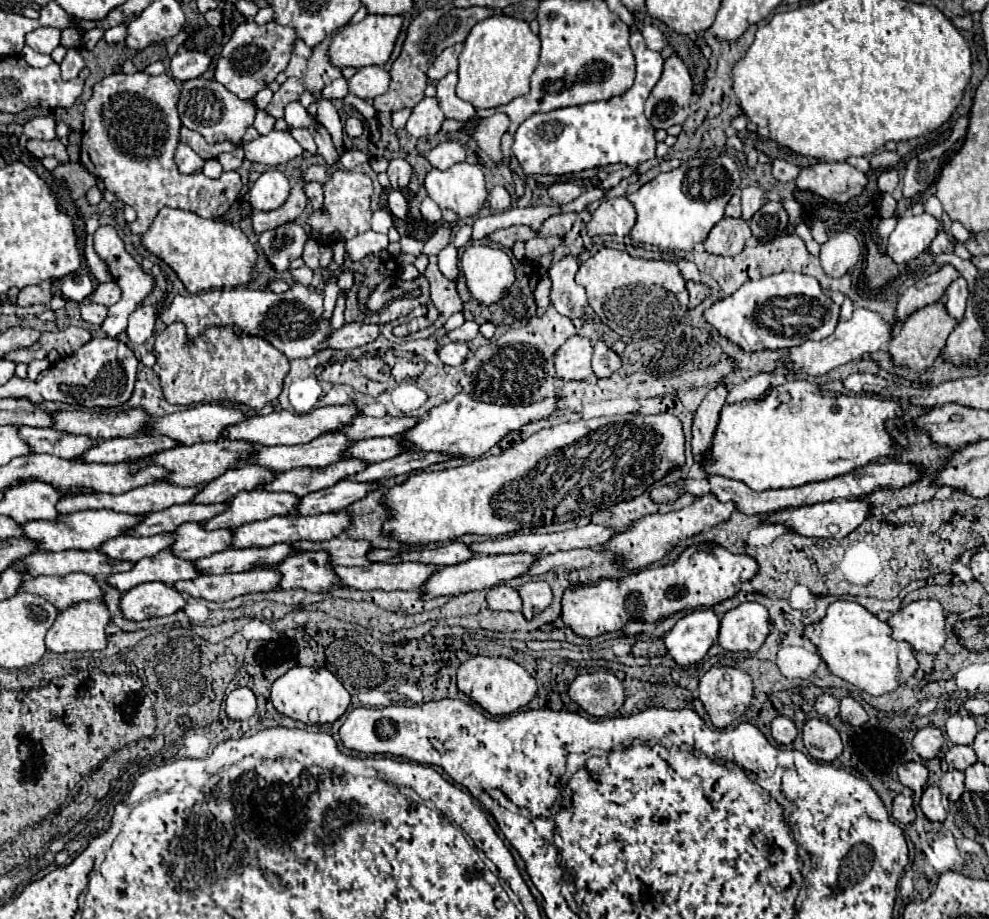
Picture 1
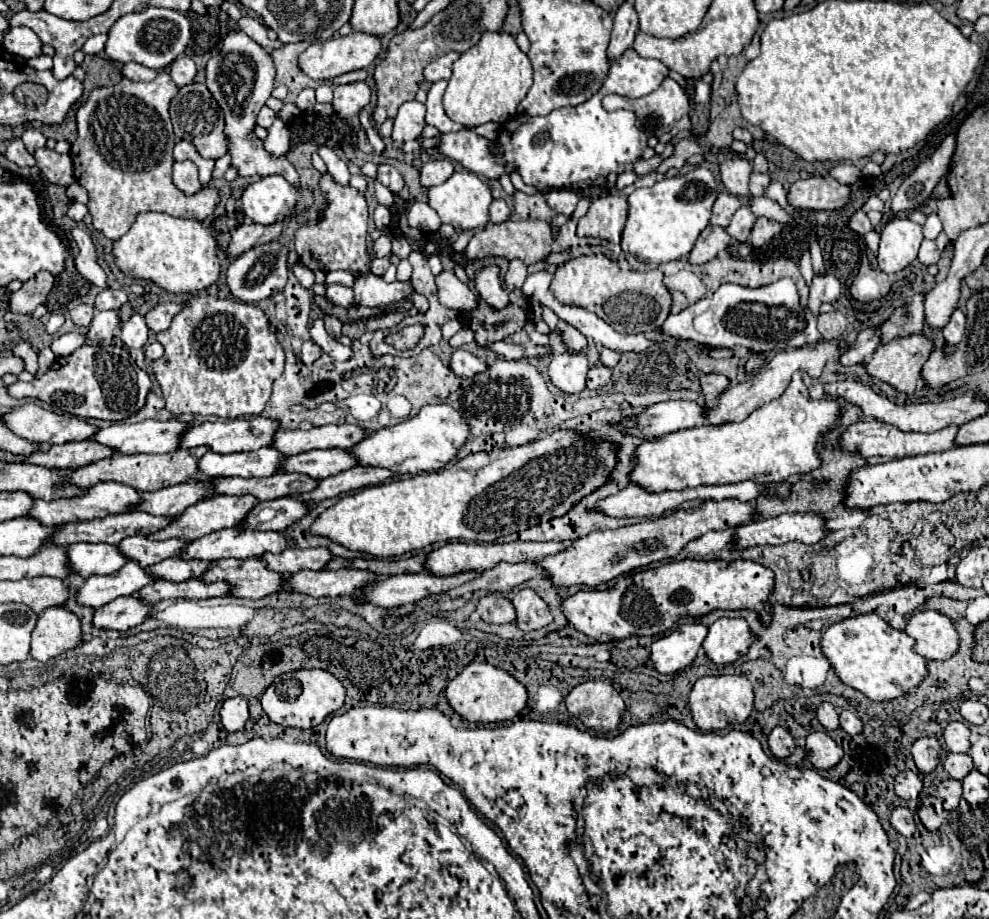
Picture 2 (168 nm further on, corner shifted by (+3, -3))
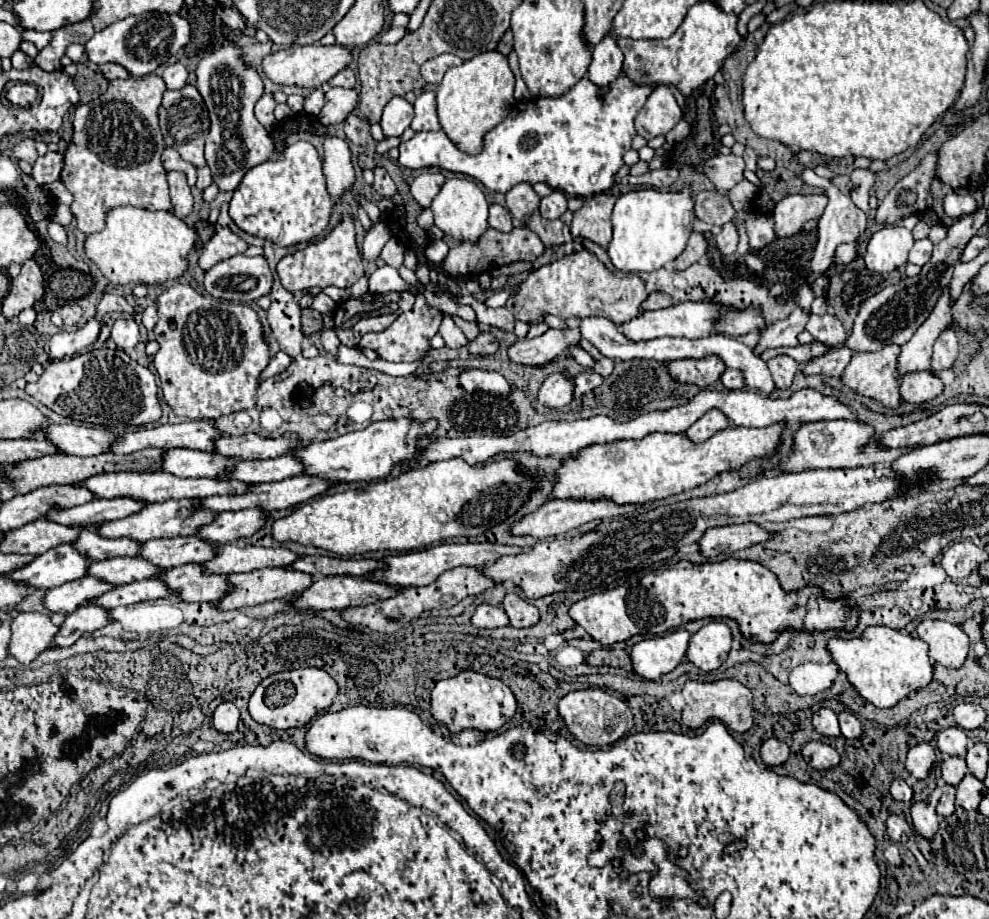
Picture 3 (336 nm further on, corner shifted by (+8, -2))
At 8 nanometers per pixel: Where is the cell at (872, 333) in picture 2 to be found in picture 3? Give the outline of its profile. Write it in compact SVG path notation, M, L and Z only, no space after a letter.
M840 346L832 352L826 352L818 358L814 358L812 362L808 362L802 372L804 374L826 374L826 376L842 376L844 374L844 368L848 366L850 358L852 358L854 350L846 348L846 346Z

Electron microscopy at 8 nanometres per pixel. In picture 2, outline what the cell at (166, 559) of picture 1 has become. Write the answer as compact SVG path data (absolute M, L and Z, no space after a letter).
M127 561L121 571L111 575L93 575L77 591L77 603L85 607L103 607L117 597L127 597L141 587L153 583L153 579L135 561Z

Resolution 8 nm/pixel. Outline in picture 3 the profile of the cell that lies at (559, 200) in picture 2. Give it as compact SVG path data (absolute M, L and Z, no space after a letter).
M554 190L552 194L544 196L540 200L540 214L544 218L550 218L550 220L556 220L560 218L564 212L568 210L568 200L566 196L560 192L560 190Z

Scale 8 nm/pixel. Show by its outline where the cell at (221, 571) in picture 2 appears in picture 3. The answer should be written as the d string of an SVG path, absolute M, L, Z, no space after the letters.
M184 564L172 570L164 570L158 578L168 582L176 594L186 602L218 602L230 590L226 574L204 574L204 564Z

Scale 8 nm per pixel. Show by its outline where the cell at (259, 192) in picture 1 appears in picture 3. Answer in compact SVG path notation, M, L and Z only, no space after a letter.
M294 142L280 160L250 168L230 200L230 216L244 232L268 238L278 246L294 246L318 236L328 226L330 212L332 198L326 190L322 162L308 142Z

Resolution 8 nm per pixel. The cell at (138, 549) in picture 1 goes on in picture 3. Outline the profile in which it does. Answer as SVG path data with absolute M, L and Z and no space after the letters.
M72 544L56 546L40 556L34 558L28 566L14 570L10 578L14 582L24 582L34 588L56 588L64 582L72 582L78 578L84 578L88 574L88 566L92 560L88 560L84 554L76 550Z

